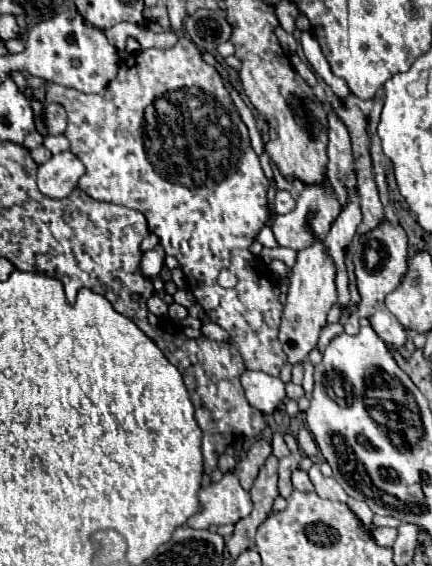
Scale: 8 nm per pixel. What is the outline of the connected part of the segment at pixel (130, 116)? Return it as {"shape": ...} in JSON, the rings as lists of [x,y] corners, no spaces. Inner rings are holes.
{"shape":[[[181,37],[179,43],[171,49],[141,49],[137,55],[129,55],[127,57],[127,63],[121,61],[121,67],[119,67],[119,75],[107,85],[107,89],[99,95],[85,95],[85,93],[79,93],[75,89],[69,89],[69,87],[63,87],[63,85],[55,85],[55,83],[47,83],[47,95],[45,95],[47,103],[59,103],[65,107],[67,115],[69,115],[69,123],[67,123],[67,129],[65,129],[65,137],[69,139],[71,143],[71,153],[77,155],[83,165],[87,167],[85,175],[79,179],[79,187],[89,195],[93,197],[95,201],[107,201],[107,203],[115,203],[115,205],[123,205],[123,207],[129,207],[129,209],[135,209],[135,211],[141,211],[145,217],[147,217],[147,223],[149,223],[149,231],[153,231],[165,253],[167,255],[173,255],[185,277],[187,277],[187,283],[191,287],[191,291],[195,293],[195,299],[197,303],[207,311],[207,317],[217,323],[219,327],[223,327],[231,337],[233,337],[233,345],[239,349],[241,357],[243,357],[243,363],[247,369],[255,369],[255,371],[263,371],[267,375],[273,375],[273,377],[279,377],[279,371],[283,367],[283,363],[287,361],[287,355],[283,353],[281,349],[281,343],[277,339],[277,331],[279,331],[279,319],[281,319],[281,313],[283,313],[283,305],[279,303],[279,287],[273,285],[267,277],[267,271],[257,263],[257,257],[249,251],[251,243],[255,241],[257,237],[257,231],[267,223],[269,219],[269,211],[267,211],[267,199],[265,199],[265,193],[267,193],[267,187],[269,187],[269,181],[259,165],[259,157],[257,153],[253,151],[251,143],[249,143],[249,131],[245,127],[245,123],[241,121],[239,117],[239,111],[221,79],[221,75],[217,73],[217,69],[209,63],[203,61],[201,57],[201,51],[197,49],[197,45],[187,39],[187,37]],[[153,133],[153,151],[147,151],[145,149],[145,143],[147,143],[147,137],[151,137]],[[227,267],[231,273],[237,275],[239,283],[237,287],[233,289],[221,289],[217,285],[217,275],[219,271]]]}

